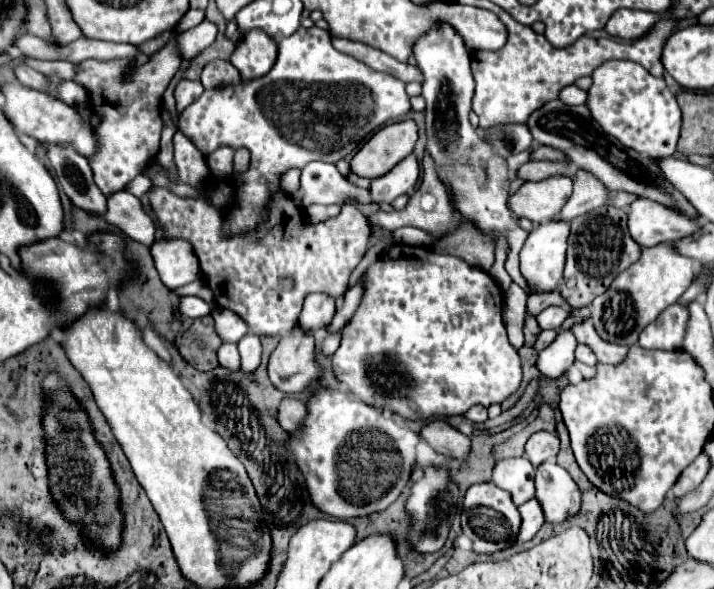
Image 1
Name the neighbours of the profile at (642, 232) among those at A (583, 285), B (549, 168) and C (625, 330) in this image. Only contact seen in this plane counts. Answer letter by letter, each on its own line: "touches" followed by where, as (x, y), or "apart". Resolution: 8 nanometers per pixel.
A: touches (629, 231)
B: apart
C: touches (658, 243)

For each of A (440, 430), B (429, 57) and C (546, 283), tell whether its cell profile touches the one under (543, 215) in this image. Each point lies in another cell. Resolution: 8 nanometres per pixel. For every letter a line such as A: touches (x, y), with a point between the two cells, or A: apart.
A: apart
B: touches (510, 210)
C: touches (545, 221)

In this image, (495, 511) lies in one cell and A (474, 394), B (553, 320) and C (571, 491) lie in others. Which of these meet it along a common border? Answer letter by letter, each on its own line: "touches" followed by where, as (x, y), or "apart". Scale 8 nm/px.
A: apart
B: apart
C: apart

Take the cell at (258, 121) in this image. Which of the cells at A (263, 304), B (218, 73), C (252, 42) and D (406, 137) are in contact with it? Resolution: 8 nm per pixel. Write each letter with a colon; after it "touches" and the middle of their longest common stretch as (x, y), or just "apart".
A: touches (255, 225)
B: touches (223, 86)
C: touches (269, 69)
D: touches (363, 143)

